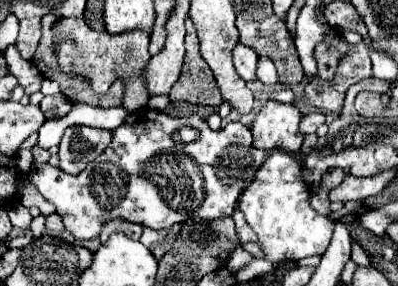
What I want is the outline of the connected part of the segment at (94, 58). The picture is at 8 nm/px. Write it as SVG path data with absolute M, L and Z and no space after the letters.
M70 17L70 19L62 19L54 25L56 37L60 39L62 35L68 35L72 39L72 43L62 41L58 45L58 63L62 67L62 71L66 73L78 73L90 79L92 89L102 95L108 91L108 87L114 81L124 81L124 97L122 97L122 107L126 111L136 111L144 105L148 105L148 93L146 87L142 85L142 73L150 61L150 53L148 53L148 39L150 33L118 33L118 35L110 35L106 31L94 31L86 25L84 19L80 17Z

